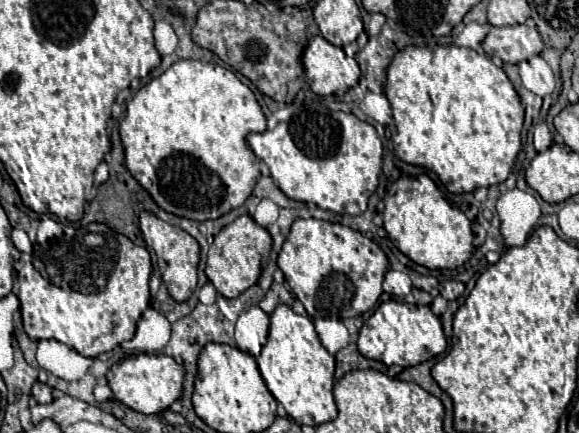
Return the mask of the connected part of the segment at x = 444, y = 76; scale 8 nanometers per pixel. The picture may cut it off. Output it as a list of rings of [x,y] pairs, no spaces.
[[[408,45],[392,57],[384,91],[394,115],[394,153],[402,161],[434,171],[450,193],[470,193],[478,187],[498,185],[510,175],[520,153],[524,107],[506,73],[486,55],[456,45],[438,45],[436,49]]]

